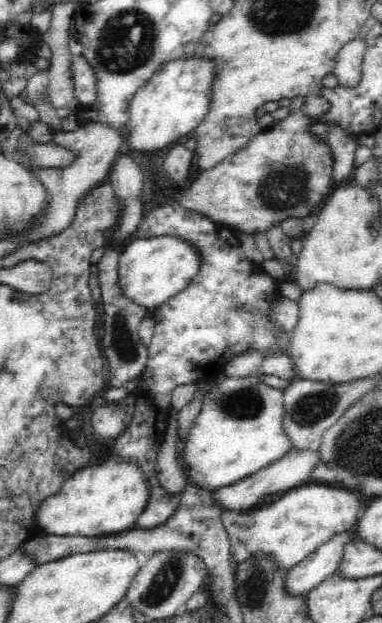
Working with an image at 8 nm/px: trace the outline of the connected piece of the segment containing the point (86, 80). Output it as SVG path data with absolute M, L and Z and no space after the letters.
M83 54L71 58L71 73L78 103L94 104L97 101L97 75Z

